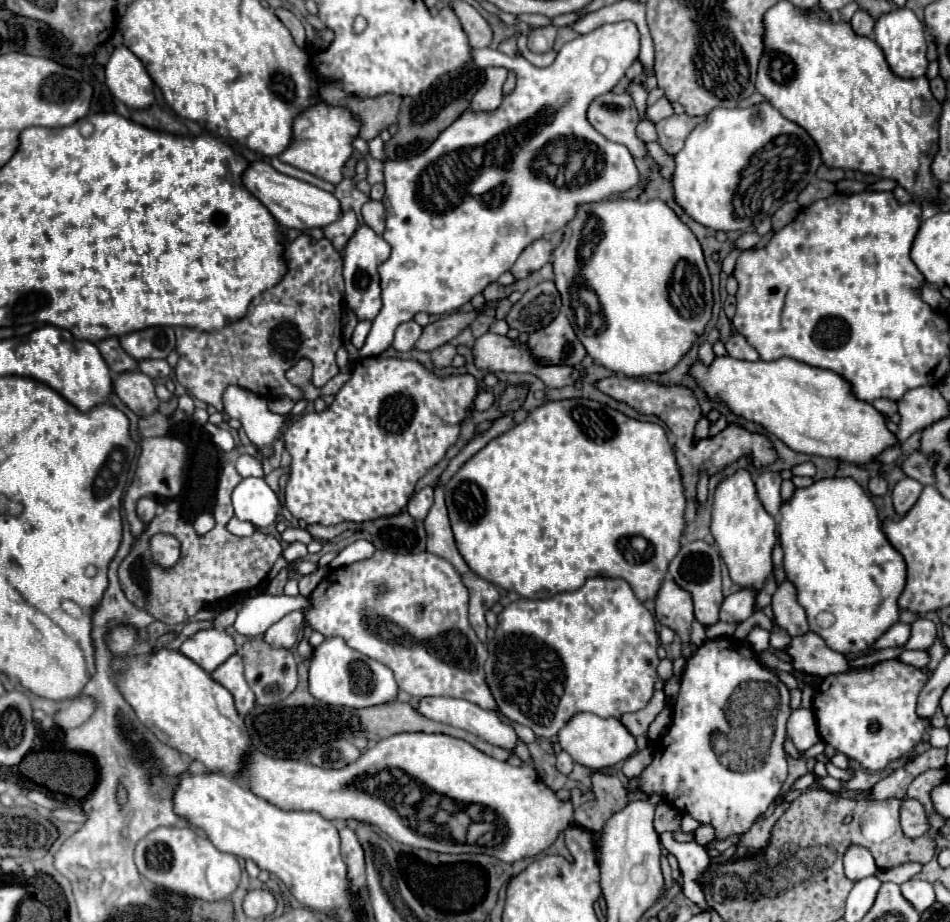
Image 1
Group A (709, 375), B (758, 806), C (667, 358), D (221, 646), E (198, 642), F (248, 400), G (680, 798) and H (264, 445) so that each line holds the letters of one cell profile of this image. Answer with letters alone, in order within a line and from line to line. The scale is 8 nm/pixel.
A
B G
C
D E
F H

